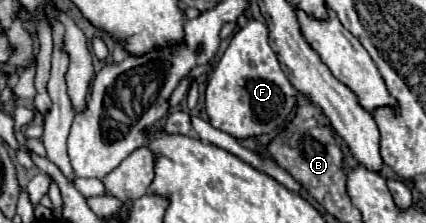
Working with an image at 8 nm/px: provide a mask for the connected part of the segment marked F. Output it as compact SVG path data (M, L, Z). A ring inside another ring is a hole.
M258 20L246 22L230 40L224 56L206 84L204 104L214 128L244 140L268 134L284 124L296 104L296 90L282 72L274 50L268 44L268 28Z

